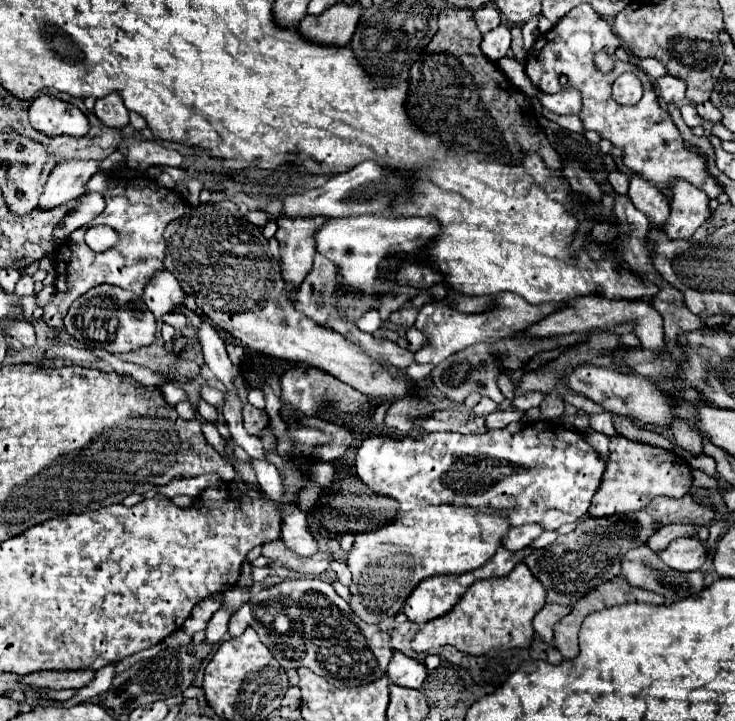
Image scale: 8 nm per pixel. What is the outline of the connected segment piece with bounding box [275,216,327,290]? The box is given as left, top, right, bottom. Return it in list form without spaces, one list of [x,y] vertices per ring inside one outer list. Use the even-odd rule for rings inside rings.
[[[280,216],[277,219],[277,234],[275,238],[281,244],[281,270],[283,276],[287,278],[287,290],[293,290],[297,284],[303,282],[305,274],[309,272],[311,264],[313,264],[313,256],[315,256],[315,232],[327,222],[327,218],[291,218],[291,216]]]

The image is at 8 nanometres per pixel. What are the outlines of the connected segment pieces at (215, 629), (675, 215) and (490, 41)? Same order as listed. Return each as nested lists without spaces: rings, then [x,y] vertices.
[[[219,608],[219,610],[211,616],[211,620],[207,622],[207,628],[205,628],[205,636],[207,636],[205,642],[207,642],[207,644],[217,644],[217,642],[221,642],[221,638],[223,638],[225,632],[227,632],[227,622],[229,622],[231,614],[233,614],[233,610]]]
[[[687,180],[673,182],[669,224],[661,226],[669,238],[691,238],[701,222],[709,216],[709,196]]]
[[[501,24],[499,28],[495,28],[495,30],[491,30],[491,32],[487,32],[487,34],[483,36],[481,50],[483,50],[483,54],[485,54],[489,60],[497,62],[499,58],[503,58],[503,56],[507,54],[509,44],[511,44],[511,32],[509,32],[507,26]]]

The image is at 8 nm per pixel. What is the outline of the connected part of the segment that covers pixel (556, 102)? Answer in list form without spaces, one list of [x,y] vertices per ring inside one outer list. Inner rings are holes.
[[[565,86],[561,92],[557,94],[545,94],[545,92],[539,92],[537,94],[539,102],[543,104],[543,108],[563,116],[563,114],[579,114],[581,110],[581,96],[575,88],[569,88]]]

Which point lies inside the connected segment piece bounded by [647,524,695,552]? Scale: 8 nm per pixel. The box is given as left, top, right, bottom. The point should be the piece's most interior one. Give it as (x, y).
(660, 540)

